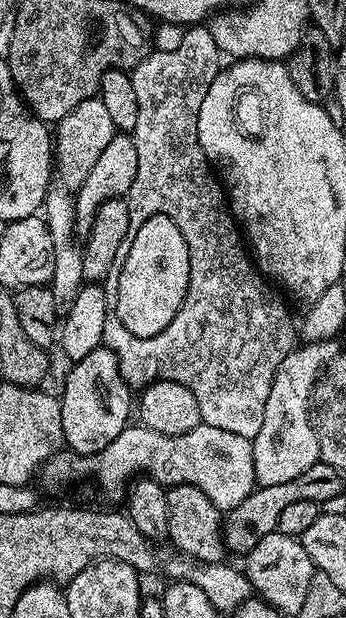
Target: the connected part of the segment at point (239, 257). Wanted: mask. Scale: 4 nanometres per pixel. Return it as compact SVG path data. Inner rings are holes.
M191 25L184 31L187 32L180 37L179 44L172 51L152 50L130 72L133 89L137 92L137 125L133 132L135 144L137 145L137 177L133 177L131 192L125 198L129 206L133 208L134 214L140 220L145 220L153 214L167 214L169 218L172 218L176 222L177 228L181 231L181 235L184 237L189 251L189 265L191 268L189 269L187 295L184 297L184 303L181 305L178 313L173 317L173 321L169 322L169 325L165 326L165 329L162 329L156 336L151 337L137 337L133 333L129 333L128 329L125 329L124 325L121 325L121 321L118 320L117 313L114 311L114 300L108 298L105 301L107 312L105 313L103 346L108 347L117 357L119 372L121 373L121 377L125 377L128 387L142 389L148 387L151 383L156 383L158 379L177 381L190 389L193 397L197 397L197 409L201 409L201 417L204 423L213 425L217 429L229 429L229 433L237 433L237 437L245 437L252 440L257 437L257 433L261 433L261 421L265 418L265 401L269 401L269 389L273 385L273 377L277 373L281 361L285 361L287 354L295 350L297 346L297 340L295 340L295 335L297 339L297 323L291 320L291 311L287 308L286 303L288 300L264 278L259 268L255 266L252 256L245 246L245 239L241 234L241 228L235 222L235 217L231 213L225 188L217 178L211 164L207 162L205 153L201 149L201 141L197 137L197 113L201 109L201 101L205 101L205 93L209 93L209 85L213 85L217 73L221 70L221 62L219 63L221 52L217 49L217 41L213 41L210 30L203 25Z

